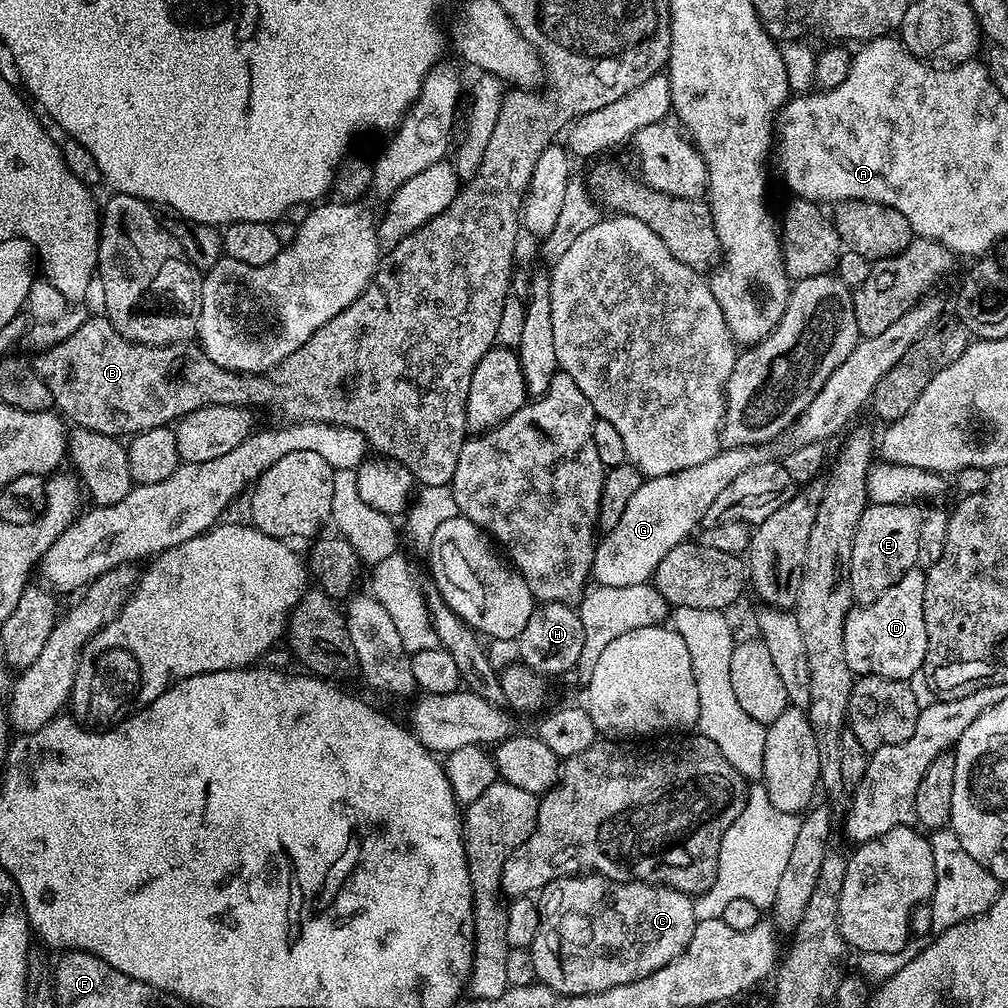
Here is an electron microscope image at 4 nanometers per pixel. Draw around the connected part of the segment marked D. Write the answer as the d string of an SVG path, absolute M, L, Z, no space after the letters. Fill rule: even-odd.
M913 570L902 574L900 581L886 594L882 594L874 602L853 607L844 623L844 645L846 646L846 662L850 670L857 676L885 676L891 680L908 680L917 675L925 667L924 659L928 653L926 638L926 618L922 610L922 598L926 590L925 573Z

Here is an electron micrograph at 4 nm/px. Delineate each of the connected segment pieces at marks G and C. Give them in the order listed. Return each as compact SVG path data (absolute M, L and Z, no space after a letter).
M778 438L766 444L738 448L730 446L721 449L714 458L707 459L698 466L645 479L637 493L630 498L618 525L605 535L605 539L603 537L599 541L595 562L592 564L593 581L597 581L596 584L601 587L634 586L648 582L655 575L662 558L674 546L689 539L692 530L705 521L710 506L717 501L719 494L746 470L783 459L790 450L785 442L785 439Z
M581 874L567 876L561 880L551 880L548 887L543 889L542 892L544 900L542 899L540 904L540 929L538 930L538 938L534 938L530 949L534 970L536 971L536 980L561 996L593 996L599 992L610 990L614 986L626 986L630 982L638 982L642 978L654 974L654 970L658 970L669 964L670 961L676 960L678 954L682 954L686 950L686 946L694 934L698 921L692 905L693 897L687 895L689 895L687 891L668 888L664 884L646 884L643 882L623 884L617 880L608 880L604 876L595 874Z

